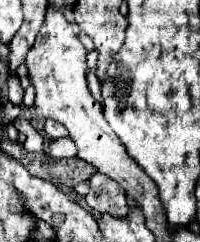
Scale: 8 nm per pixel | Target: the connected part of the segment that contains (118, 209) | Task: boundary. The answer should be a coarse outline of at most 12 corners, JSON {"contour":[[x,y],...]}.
{"contour":[[95,174],[85,202],[91,210],[125,218],[127,196],[115,180]]}

